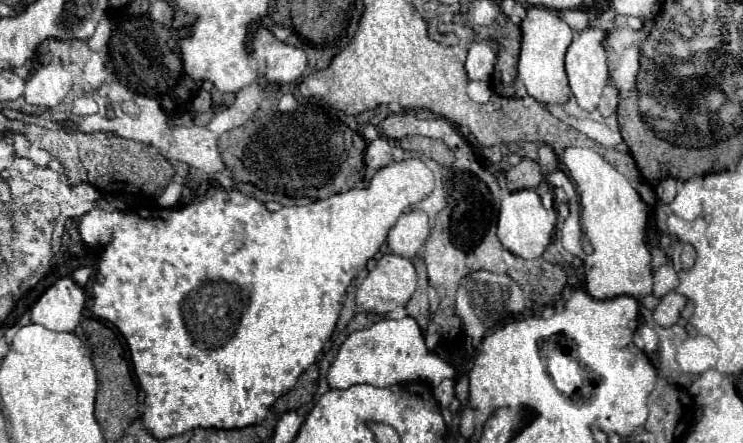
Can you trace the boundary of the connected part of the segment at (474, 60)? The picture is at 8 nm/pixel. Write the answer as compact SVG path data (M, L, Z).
M475 41L469 49L467 55L467 75L471 81L487 81L493 73L493 65L495 65L495 51L489 47L489 43L485 41Z

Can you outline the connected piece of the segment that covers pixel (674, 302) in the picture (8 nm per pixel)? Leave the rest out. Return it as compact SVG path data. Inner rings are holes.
M667 293L665 297L661 297L659 305L653 311L653 321L661 327L671 327L675 325L675 321L679 319L679 313L685 305L685 297L677 295L677 293Z

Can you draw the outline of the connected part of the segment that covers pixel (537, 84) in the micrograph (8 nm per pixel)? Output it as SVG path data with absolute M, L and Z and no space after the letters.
M529 7L527 17L521 23L521 29L523 29L523 41L517 63L517 78L523 81L527 93L541 104L565 105L571 97L571 89L567 83L563 59L567 47L573 41L571 27L563 19L559 19L555 11L543 7Z

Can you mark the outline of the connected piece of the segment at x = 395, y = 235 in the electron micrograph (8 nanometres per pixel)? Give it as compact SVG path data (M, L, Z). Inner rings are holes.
M411 209L399 217L389 231L389 249L407 259L415 259L429 235L429 219L421 209Z

